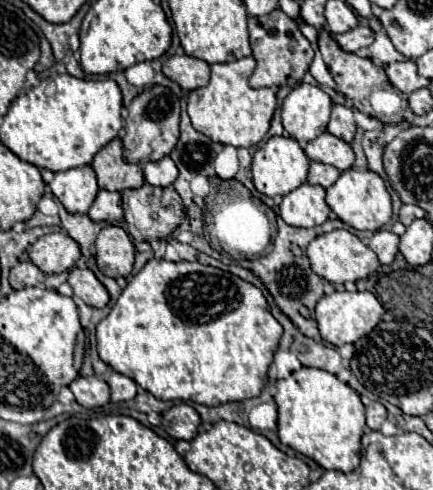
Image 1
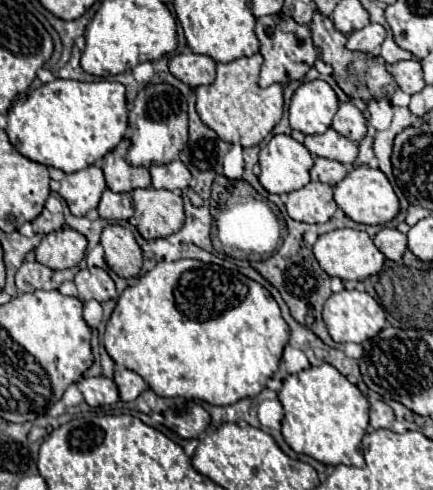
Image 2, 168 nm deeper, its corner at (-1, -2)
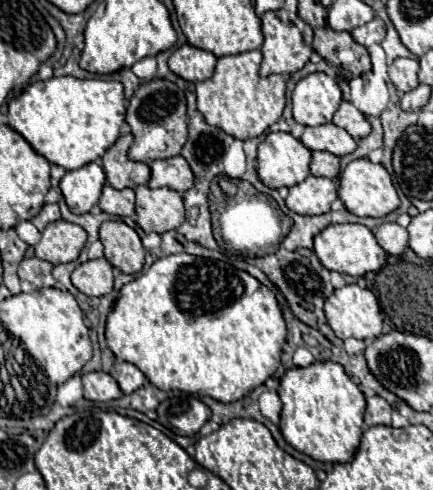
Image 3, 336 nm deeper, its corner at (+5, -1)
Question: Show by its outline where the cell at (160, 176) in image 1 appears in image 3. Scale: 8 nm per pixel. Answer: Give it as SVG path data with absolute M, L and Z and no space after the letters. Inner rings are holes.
M182 155L170 159L156 159L150 163L150 169L150 187L170 187L178 193L184 193L194 185L192 169L188 167L188 161Z

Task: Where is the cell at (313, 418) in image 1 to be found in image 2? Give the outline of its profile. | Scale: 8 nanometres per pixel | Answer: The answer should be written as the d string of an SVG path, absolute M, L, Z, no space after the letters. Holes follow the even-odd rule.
M320 364L286 376L278 400L284 406L282 436L294 452L312 456L326 466L364 466L362 436L368 428L368 400L334 366Z

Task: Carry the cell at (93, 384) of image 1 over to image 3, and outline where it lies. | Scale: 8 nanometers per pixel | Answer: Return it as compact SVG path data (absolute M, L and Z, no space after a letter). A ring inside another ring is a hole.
M104 371L84 373L82 385L84 385L84 397L90 401L110 401L110 399L122 397L122 391L116 379Z

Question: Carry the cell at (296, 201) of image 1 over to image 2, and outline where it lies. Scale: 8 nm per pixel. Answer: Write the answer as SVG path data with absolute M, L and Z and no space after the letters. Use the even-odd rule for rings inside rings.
M308 182L304 188L294 190L286 198L286 210L292 220L306 224L324 224L336 212L332 186L322 182Z

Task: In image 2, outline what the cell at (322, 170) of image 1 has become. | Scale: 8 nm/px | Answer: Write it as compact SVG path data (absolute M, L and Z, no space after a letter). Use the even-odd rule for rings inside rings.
M314 158L310 176L314 182L324 182L324 184L336 186L346 176L346 168L340 162L334 162L328 158Z

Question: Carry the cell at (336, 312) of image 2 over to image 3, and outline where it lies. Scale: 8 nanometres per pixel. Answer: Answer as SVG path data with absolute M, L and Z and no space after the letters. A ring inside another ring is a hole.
M344 285L336 289L324 305L326 319L336 337L348 339L376 339L382 333L382 311L376 295L358 285Z

